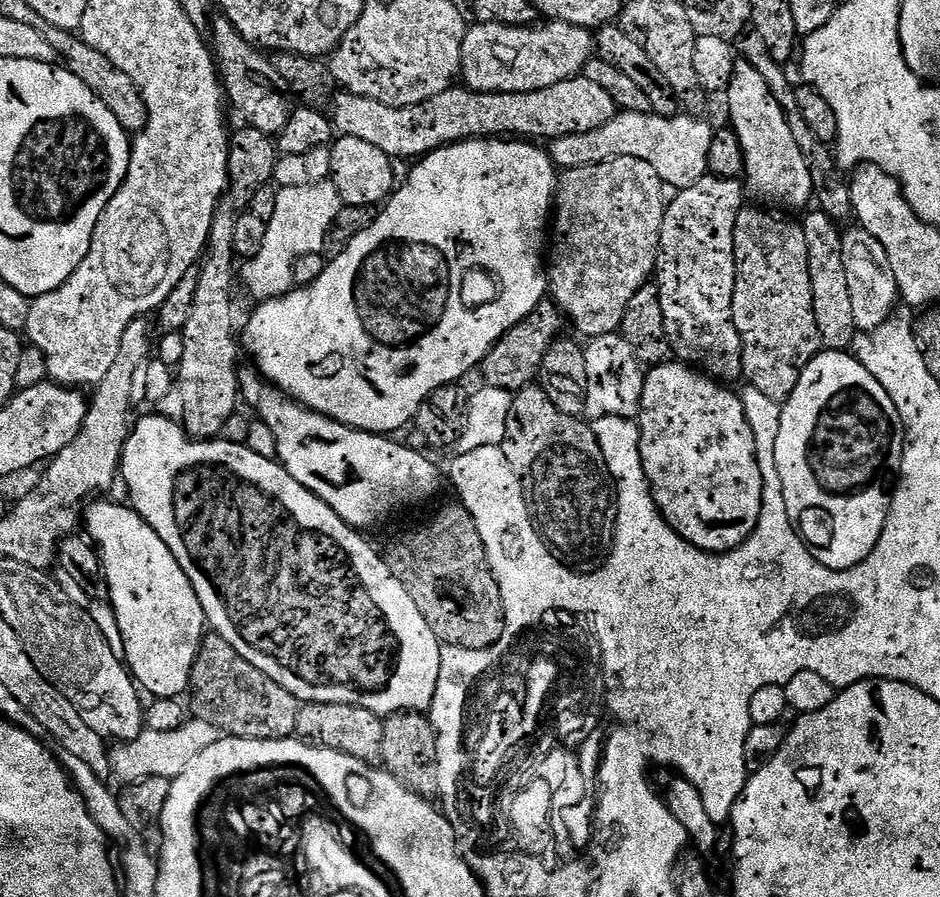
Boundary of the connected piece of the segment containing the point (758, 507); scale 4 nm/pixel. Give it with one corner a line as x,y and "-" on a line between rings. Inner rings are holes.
683,362
658,364
647,369
644,378
644,393
641,398
640,415
638,417
642,466
646,470
646,478
652,488
654,502
658,506
658,510
666,518
668,525
683,540
698,546
703,552
732,552
736,548
741,548
750,538
750,534
754,534
764,505
764,475
758,466
754,430
750,430
750,422
746,418
746,410
742,410
739,395
735,391
732,393
728,388
731,387
713,380
711,376
705,376
703,372

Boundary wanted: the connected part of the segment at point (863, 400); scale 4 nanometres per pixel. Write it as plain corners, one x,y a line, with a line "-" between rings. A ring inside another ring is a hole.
820,351
806,366
802,378
798,378
798,386
794,386
794,394
790,394
790,398
783,401
782,422
776,443
776,461
778,462
778,478
782,478
782,494
786,494
786,510
794,521
800,537
812,549
814,558
822,562
822,566
845,572
847,568
858,566
875,550
892,509
892,495
896,493
896,485
900,482
900,467
905,447
906,437
900,411
898,406
894,406
890,394
882,390
882,382
878,382
878,378
874,378
874,374
870,374
870,370
866,370
866,366
860,363
855,355
847,351

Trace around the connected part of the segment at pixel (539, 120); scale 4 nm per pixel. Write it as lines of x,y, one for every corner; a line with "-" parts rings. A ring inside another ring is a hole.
582,74
572,76
566,82
558,82
546,90
533,92
472,92
463,86
453,86
426,102
401,108
386,106
382,102
374,102
374,98
362,98
352,92
340,90
330,105
330,119
337,133
350,138
362,138
397,161
408,160
411,156
423,158
429,152
445,148
447,144
461,144
463,140
523,138
528,142
551,142
566,138
568,134
590,134
592,130
606,126
616,115
618,109
614,98
610,98
606,90
602,90

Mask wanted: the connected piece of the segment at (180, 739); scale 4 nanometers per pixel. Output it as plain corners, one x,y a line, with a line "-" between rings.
195,718
184,721
178,730
170,730
167,734
162,734
158,730
142,730
132,740
125,740
117,743
111,749
112,776
120,779
120,782
131,782
133,780
145,780
153,776
154,778
166,778
173,781
182,770
202,754
202,750
207,750
209,746
214,746
222,734
210,722
202,722

